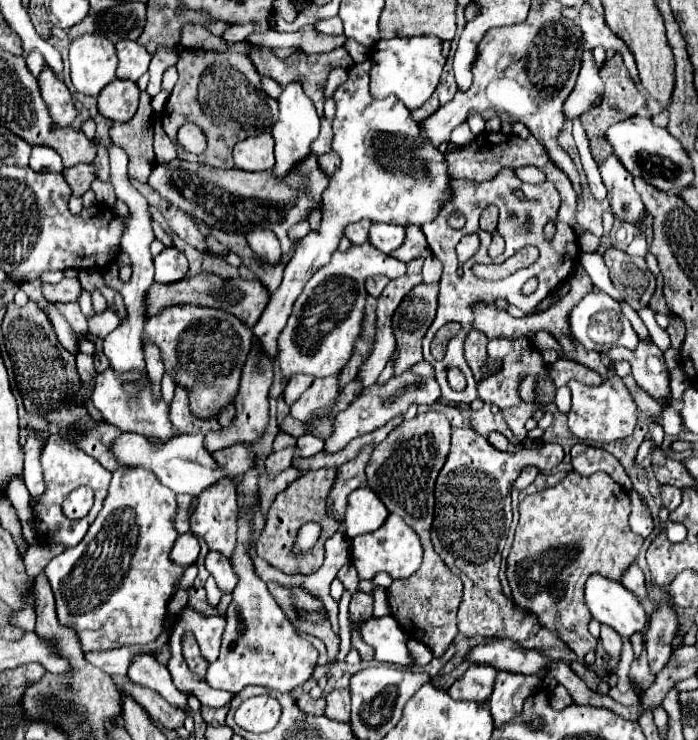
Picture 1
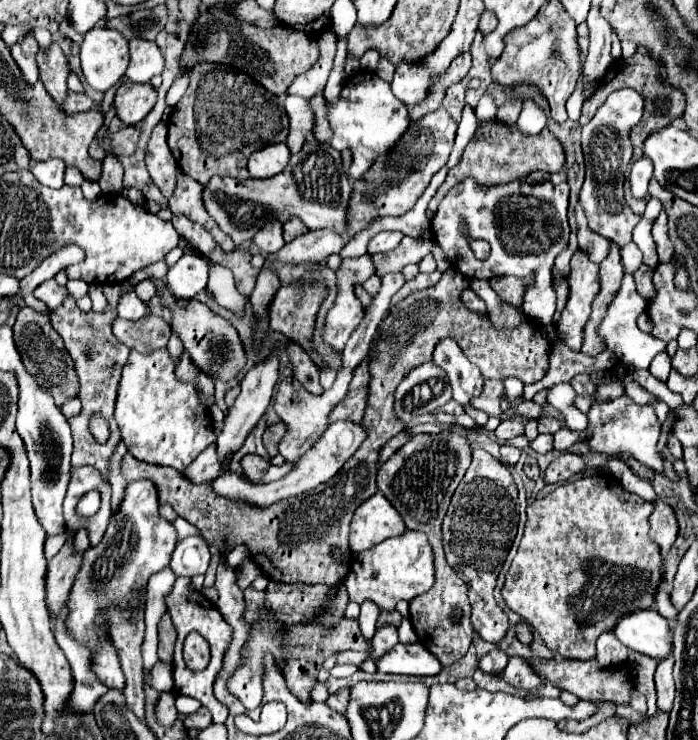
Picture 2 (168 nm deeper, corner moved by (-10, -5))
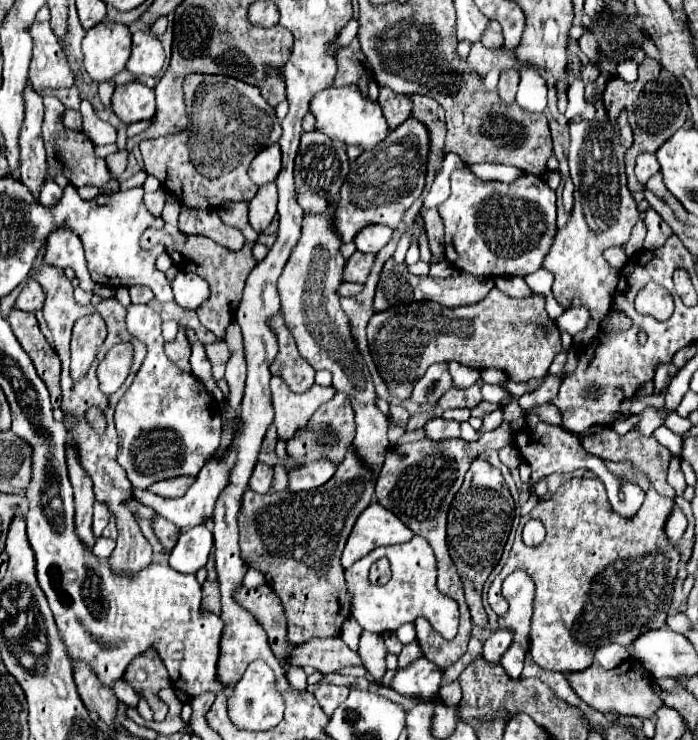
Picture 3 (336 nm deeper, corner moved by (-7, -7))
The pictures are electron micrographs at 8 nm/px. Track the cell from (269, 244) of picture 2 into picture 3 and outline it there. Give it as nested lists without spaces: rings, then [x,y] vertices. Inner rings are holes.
[[[268,182],[260,186],[256,196],[248,202],[248,220],[258,234],[262,234],[264,228],[272,222],[276,214],[276,204],[278,204],[276,182]]]

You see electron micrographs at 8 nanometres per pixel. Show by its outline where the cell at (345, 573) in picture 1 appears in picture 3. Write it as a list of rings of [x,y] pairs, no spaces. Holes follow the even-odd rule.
[[[362,632],[358,654],[364,660],[364,666],[372,674],[374,682],[382,686],[382,678],[386,674],[386,654],[388,654],[384,638],[372,632]]]

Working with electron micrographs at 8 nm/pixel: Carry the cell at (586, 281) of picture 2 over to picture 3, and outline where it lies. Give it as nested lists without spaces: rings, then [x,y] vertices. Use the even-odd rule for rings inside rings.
[[[624,112],[614,124],[602,124],[596,120],[570,122],[568,130],[568,166],[574,182],[574,208],[566,226],[556,232],[552,250],[548,252],[548,258],[544,258],[542,268],[554,274],[552,292],[564,308],[574,308],[580,304],[586,304],[590,308],[588,328],[582,334],[574,336],[576,346],[586,346],[596,337],[600,318],[608,312],[608,306],[612,304],[612,294],[620,276],[620,272],[604,260],[602,252],[610,246],[624,246],[638,220],[636,202],[628,192],[624,172],[624,152],[632,144],[632,130],[626,122]],[[614,126],[620,128],[620,134],[614,134]]]

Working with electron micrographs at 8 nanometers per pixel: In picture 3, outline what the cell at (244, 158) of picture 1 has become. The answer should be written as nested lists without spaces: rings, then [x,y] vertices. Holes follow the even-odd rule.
[[[272,144],[266,150],[262,150],[250,164],[248,176],[254,184],[266,184],[272,182],[280,172],[280,146]]]

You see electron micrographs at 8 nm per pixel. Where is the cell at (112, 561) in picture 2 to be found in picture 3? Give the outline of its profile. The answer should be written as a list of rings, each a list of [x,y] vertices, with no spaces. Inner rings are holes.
[[[118,680],[114,686],[112,686],[112,692],[116,694],[116,698],[120,702],[124,702],[126,706],[130,708],[136,708],[138,706],[138,694],[132,690],[132,686],[128,686],[124,680]]]

